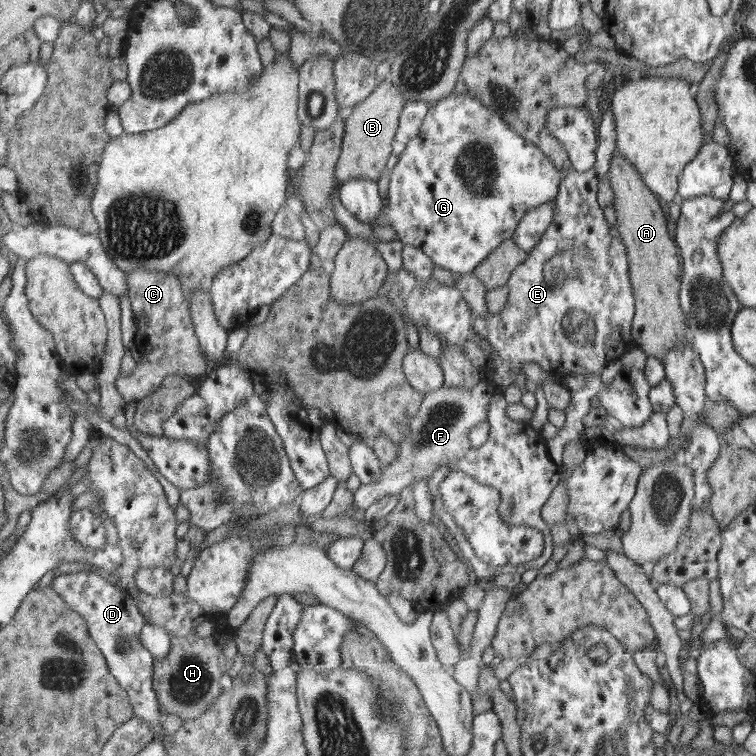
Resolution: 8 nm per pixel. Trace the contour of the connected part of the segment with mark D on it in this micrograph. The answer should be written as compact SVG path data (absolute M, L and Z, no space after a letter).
M97 572L62 574L53 577L53 590L59 593L81 616L85 617L91 636L103 655L107 657L108 667L118 683L129 694L134 715L147 721L158 739L163 732L165 715L159 710L158 692L154 688L154 667L157 661L149 649L142 644L142 631L147 620L133 596L117 585L108 582Z

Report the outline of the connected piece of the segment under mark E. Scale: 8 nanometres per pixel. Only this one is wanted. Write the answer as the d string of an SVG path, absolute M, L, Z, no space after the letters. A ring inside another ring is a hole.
M608 110L603 114L600 129L598 148L598 160L595 167L587 173L574 171L564 178L564 182L560 186L560 192L555 199L557 205L557 216L553 220L553 224L547 232L545 232L542 240L535 248L528 251L528 259L519 264L512 272L511 278L507 280L507 288L509 288L509 300L505 304L505 308L499 313L490 313L487 317L476 317L473 325L474 331L491 344L494 353L491 358L493 366L493 381L497 384L497 388L501 392L509 384L513 384L513 378L509 372L513 368L519 370L523 368L523 362L535 362L541 370L547 372L555 372L561 376L570 374L570 372L579 372L584 376L598 372L601 374L605 370L605 366L613 360L619 359L627 350L634 345L634 316L636 315L637 300L633 292L632 280L630 277L630 254L627 245L623 243L619 236L616 226L611 226L603 214L603 208L599 208L597 202L597 194L599 194L599 182L609 175L611 171L611 158L617 148L617 123L613 111ZM571 246L571 264L545 264L549 258L553 258L557 252L567 250ZM571 296L579 308L577 310L585 310L585 314L591 314L591 318L597 324L597 334L595 334L595 342L587 344L581 354L579 348L575 350L575 344L569 342L569 338L565 336L565 326L563 320L567 316L567 312L571 312Z

